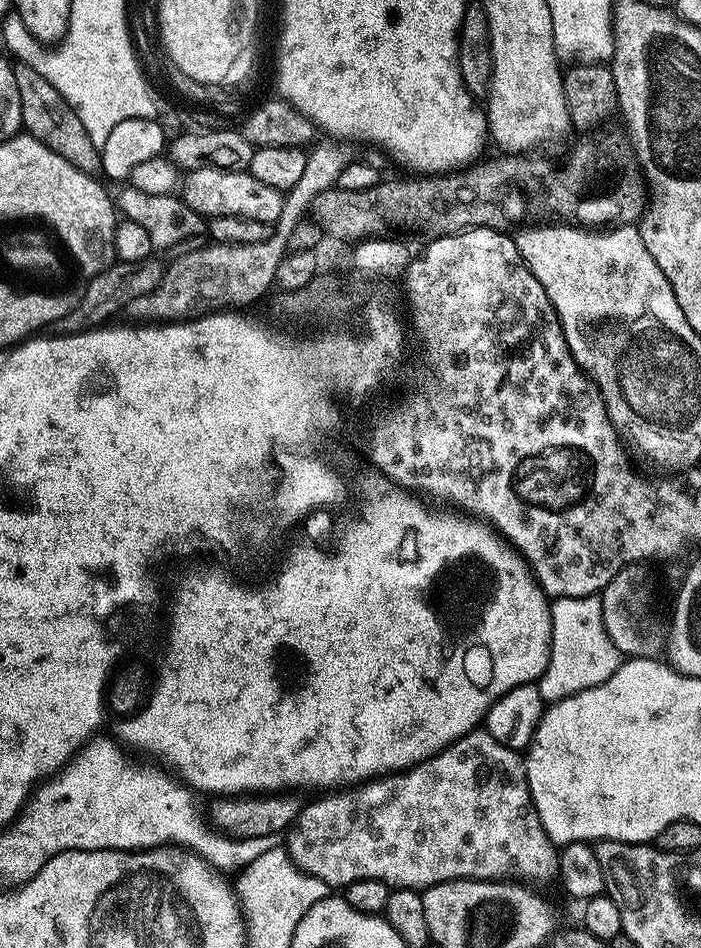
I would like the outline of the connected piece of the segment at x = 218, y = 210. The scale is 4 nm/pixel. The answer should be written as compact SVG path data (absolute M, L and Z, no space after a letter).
M193 168L187 173L186 181L182 188L182 198L204 218L241 216L242 218L250 218L271 226L276 223L276 220L282 214L285 193L274 190L274 186L266 186L266 182L258 182L258 178L254 178L251 172L247 170L235 172L229 168Z

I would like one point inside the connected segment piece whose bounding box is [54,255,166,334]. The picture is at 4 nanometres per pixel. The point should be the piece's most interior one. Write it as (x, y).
(117, 287)

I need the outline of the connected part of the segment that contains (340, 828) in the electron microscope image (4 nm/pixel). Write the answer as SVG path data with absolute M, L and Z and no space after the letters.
M473 730L465 736L459 736L453 744L446 745L441 752L423 760L421 764L413 764L412 767L385 775L383 778L373 778L359 786L345 787L343 790L324 794L321 800L313 804L305 803L300 810L300 817L292 823L286 832L286 847L290 858L306 874L326 882L333 889L343 889L345 884L361 880L362 878L374 878L385 880L393 889L415 888L423 890L441 884L447 880L494 880L497 878L525 878L527 881L546 880L550 876L555 877L560 870L560 854L557 845L546 834L542 822L532 806L532 795L528 789L528 779L524 774L524 762L521 753L515 748L508 748L500 741L493 738L486 730Z

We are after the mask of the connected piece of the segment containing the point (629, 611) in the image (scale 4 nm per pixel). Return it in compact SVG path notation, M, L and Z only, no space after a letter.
M645 563L628 564L601 589L601 624L617 651L635 659L655 659L667 645L667 623L657 608L654 578Z

